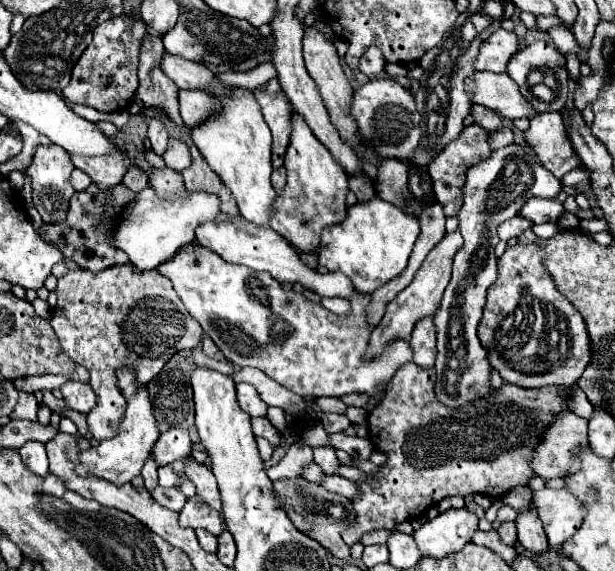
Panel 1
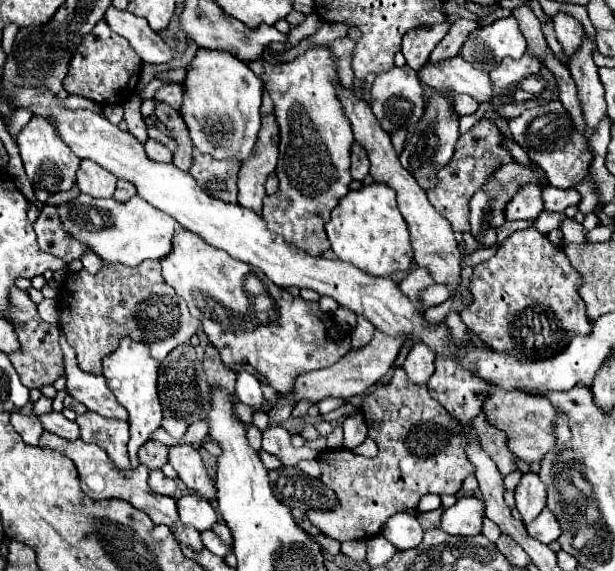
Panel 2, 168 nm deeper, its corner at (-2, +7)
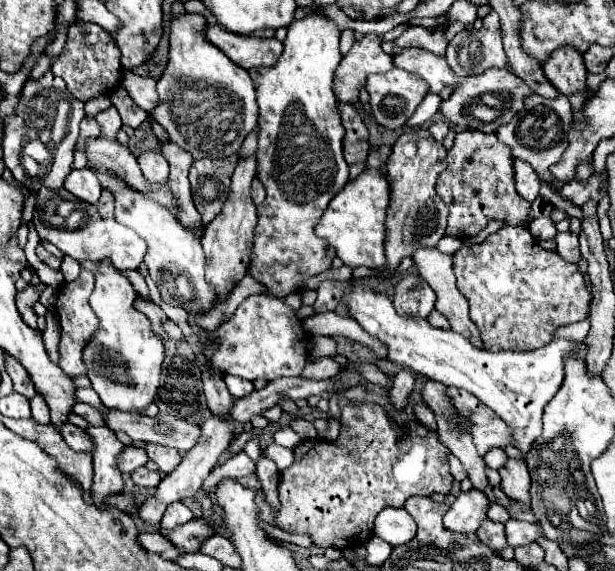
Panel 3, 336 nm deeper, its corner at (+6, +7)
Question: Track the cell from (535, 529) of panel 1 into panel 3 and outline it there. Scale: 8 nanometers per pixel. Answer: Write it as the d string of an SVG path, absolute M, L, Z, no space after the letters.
M508 459L508 463L500 469L500 477L502 477L500 487L510 499L526 505L530 503L530 475L524 461Z

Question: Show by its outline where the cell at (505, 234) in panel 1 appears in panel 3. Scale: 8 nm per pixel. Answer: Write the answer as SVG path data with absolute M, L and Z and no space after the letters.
M520 159L514 161L514 171L516 171L514 179L516 179L516 191L518 191L518 195L524 201L532 203L538 197L538 189L540 189L538 175L534 173L534 169L528 163L524 163Z

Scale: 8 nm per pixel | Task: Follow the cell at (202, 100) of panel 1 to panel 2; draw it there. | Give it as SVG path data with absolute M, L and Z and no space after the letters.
M170 83L170 85L160 87L160 89L156 91L154 99L156 99L156 101L162 101L162 103L168 103L168 105L174 107L174 109L180 109L180 105L182 105L182 93L184 93L182 85Z

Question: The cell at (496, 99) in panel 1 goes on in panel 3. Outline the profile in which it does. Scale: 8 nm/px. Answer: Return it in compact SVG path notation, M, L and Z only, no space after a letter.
M404 49L400 55L394 55L394 65L422 77L430 85L432 93L440 93L444 87L452 87L452 91L456 91L460 85L460 77L452 71L446 59L426 49Z

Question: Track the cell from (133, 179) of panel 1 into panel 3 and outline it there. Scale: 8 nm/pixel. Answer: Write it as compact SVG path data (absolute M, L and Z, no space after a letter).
M102 189L102 197L100 201L96 203L98 207L98 213L108 219L108 217L114 217L114 195L108 191L108 189Z

